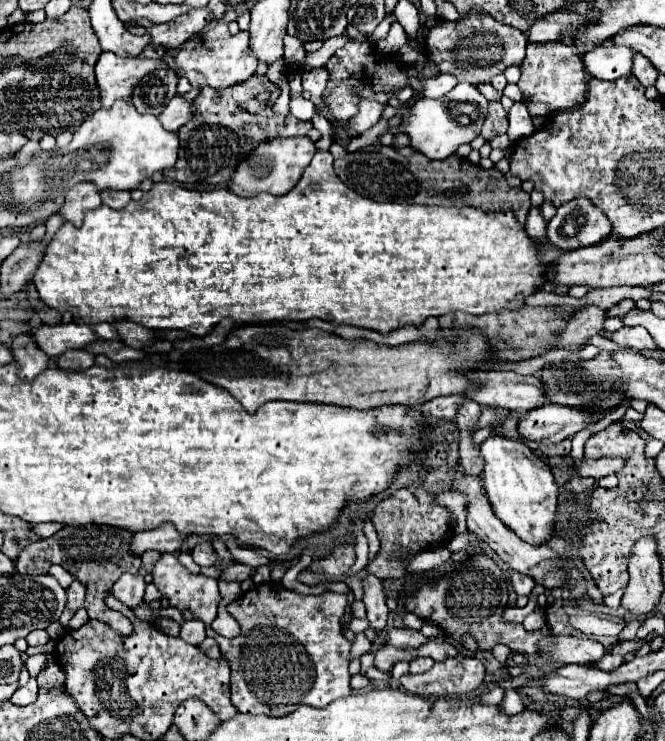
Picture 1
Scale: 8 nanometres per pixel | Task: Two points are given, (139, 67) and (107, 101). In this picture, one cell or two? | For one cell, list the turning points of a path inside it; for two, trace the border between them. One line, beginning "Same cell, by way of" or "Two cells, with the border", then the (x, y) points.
Same cell, by way of (107, 86)

